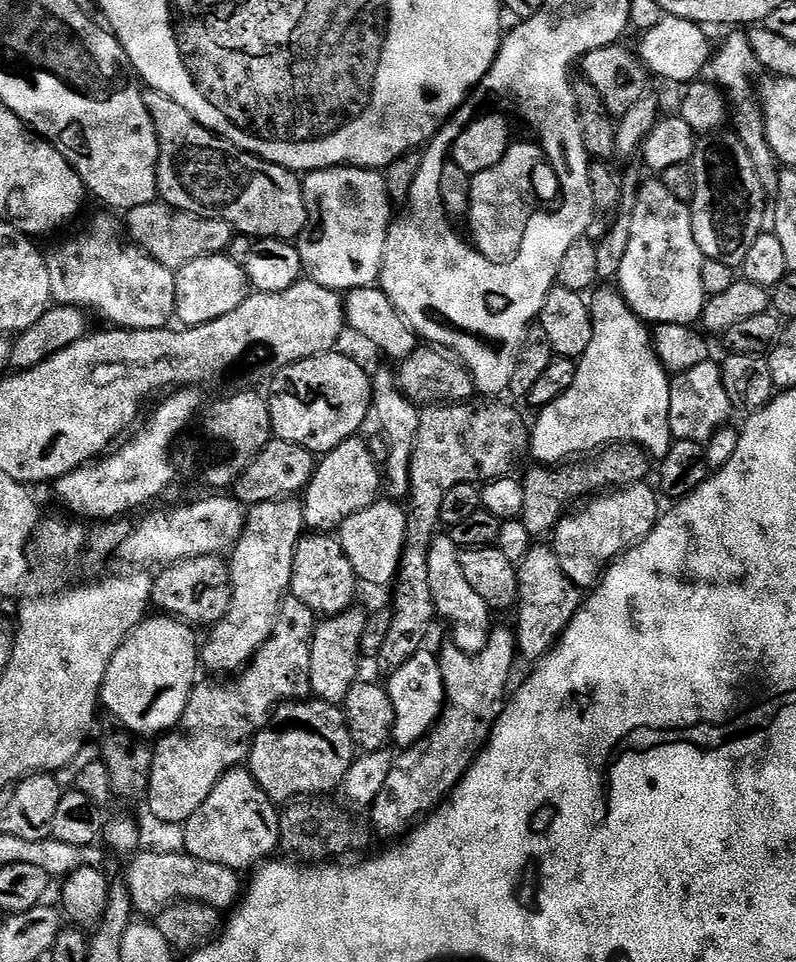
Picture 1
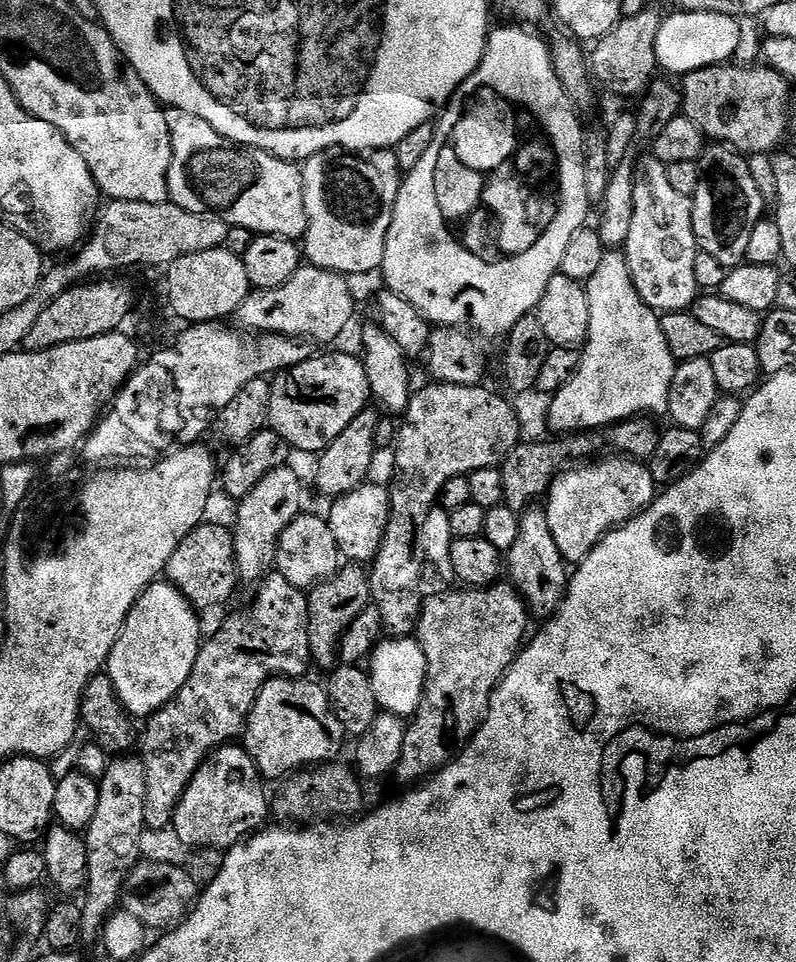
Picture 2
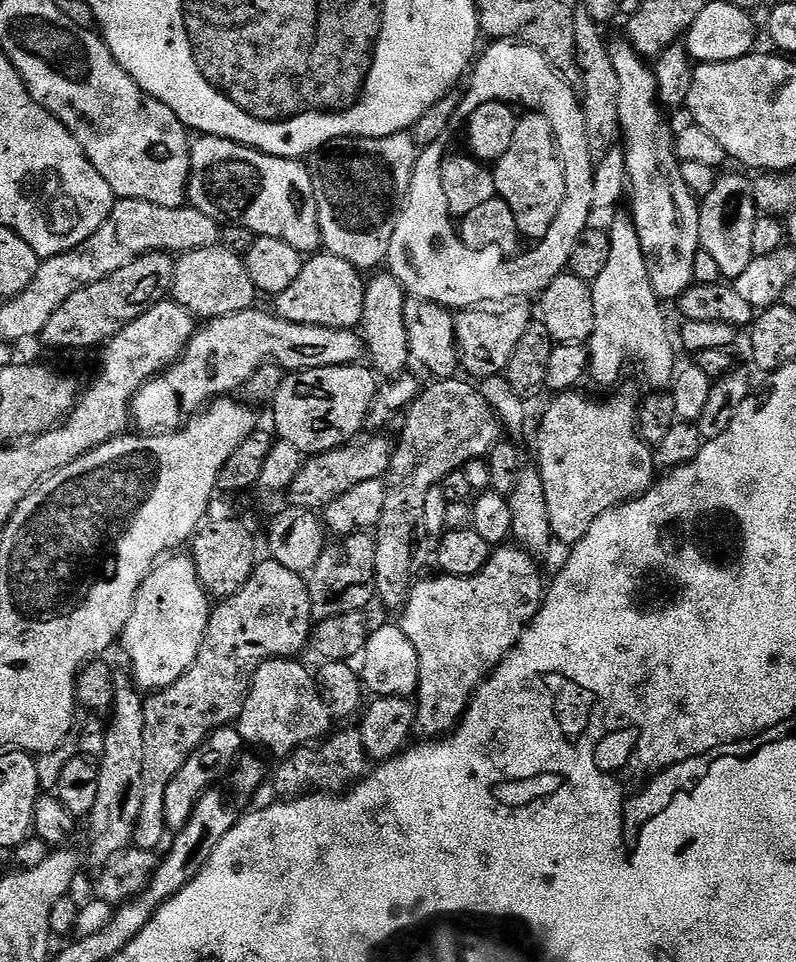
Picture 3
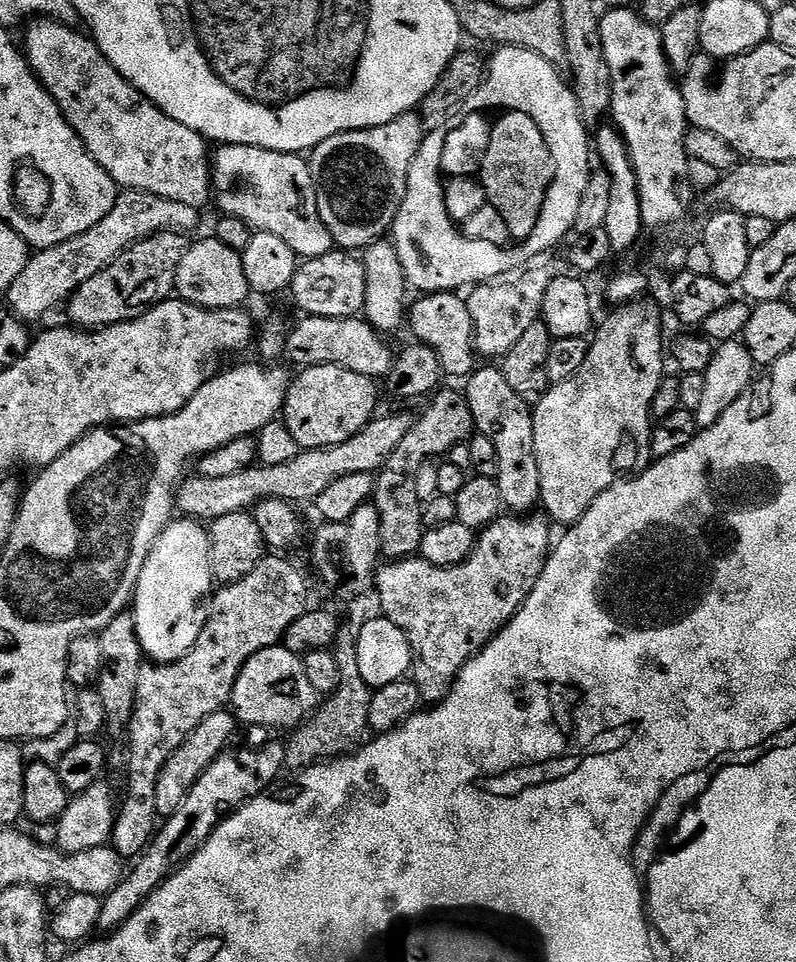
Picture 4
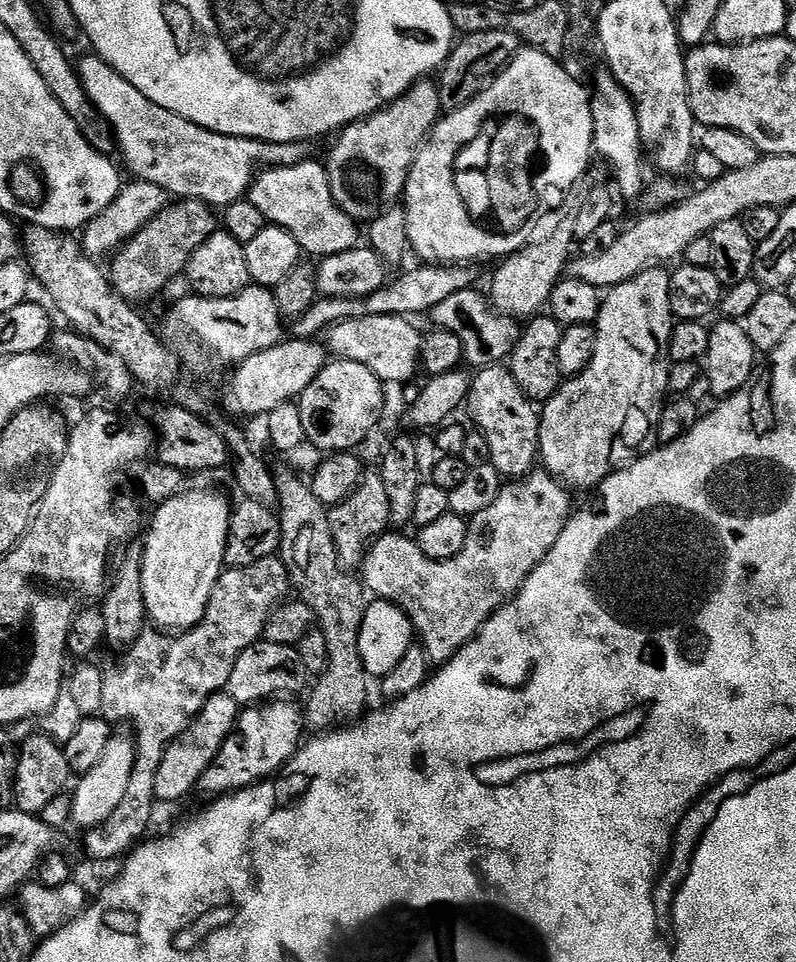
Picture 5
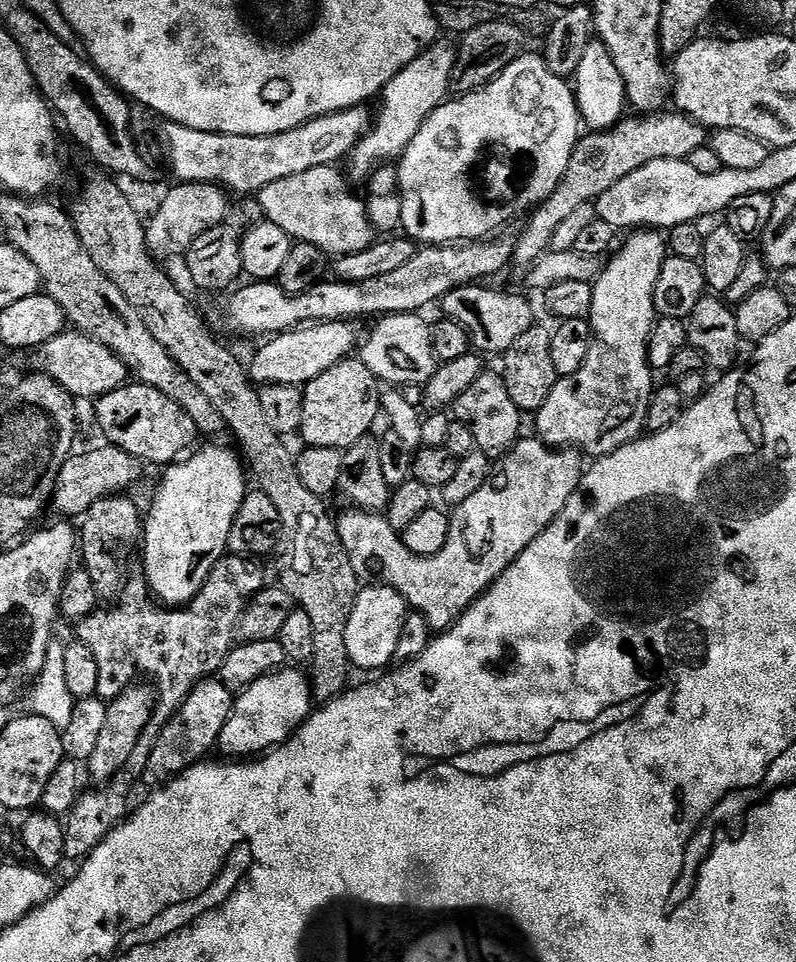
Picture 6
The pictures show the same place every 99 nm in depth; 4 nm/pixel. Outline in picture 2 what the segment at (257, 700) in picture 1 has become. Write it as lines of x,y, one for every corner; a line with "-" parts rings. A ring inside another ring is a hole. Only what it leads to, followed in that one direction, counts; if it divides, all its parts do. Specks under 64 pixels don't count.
269,574
265,576
262,583
257,588
260,589
256,592
256,601
249,606
248,612
240,612
237,616
230,617
209,640
207,637
207,639
201,643
200,653
194,662
194,670
190,670
190,678
186,678
186,686
182,686
182,690
178,690
176,697
170,702
166,702
166,706
162,706
162,710
158,710
153,716
147,717
146,724
148,724
148,729
146,729
145,732
143,729
142,735
139,737
138,752
144,761
144,769
146,770
146,798
144,799
146,818
144,819
144,826
149,832
162,831
171,825
174,810
178,806
178,802
182,798
186,786
194,778
194,774
198,770
200,763
202,763
215,748
221,748
224,744
233,743
233,741
243,733
250,710
254,706
254,702
258,698
258,694
267,680
271,680
274,676
304,678
309,675
308,668
310,669
310,665
312,664
312,651
310,650
310,630
308,629
307,595
305,595
301,589
290,586
290,582
286,582
286,578
282,578
278,574

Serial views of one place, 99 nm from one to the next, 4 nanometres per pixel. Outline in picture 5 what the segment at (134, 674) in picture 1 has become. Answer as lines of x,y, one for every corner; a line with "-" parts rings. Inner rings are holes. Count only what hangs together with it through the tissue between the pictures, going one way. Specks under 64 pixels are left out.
185,494
175,496
172,500
159,505
155,509
156,517
151,517
147,529
148,541
143,541
144,569
142,570
142,594
144,595
144,611
147,619
152,620
157,629
167,630
172,634
180,634
192,628
206,614
206,606
210,602
210,594
218,582
220,573
225,571
224,555
230,530
230,518
233,505
219,500
216,496
191,496

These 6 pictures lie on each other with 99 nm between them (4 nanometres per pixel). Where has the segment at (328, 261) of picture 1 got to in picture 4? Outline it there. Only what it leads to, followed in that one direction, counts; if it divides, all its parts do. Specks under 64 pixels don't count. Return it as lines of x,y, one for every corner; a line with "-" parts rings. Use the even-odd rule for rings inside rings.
407,112
405,116
394,118
394,122
386,122
386,126
378,126
377,128
363,128
357,132
343,132
342,134
334,134
334,138
326,138
326,142
322,142
314,150
314,156
320,159
320,172
318,168
318,188
322,193
322,204
327,212
328,228
332,231
332,237
335,243
344,250
367,250
369,246
376,240
383,240
392,231
392,224
398,218
398,210
402,210
402,202
408,193
408,175
410,174
410,166
414,162
414,158
418,154
420,144
424,140
426,129
424,121
420,119
416,112

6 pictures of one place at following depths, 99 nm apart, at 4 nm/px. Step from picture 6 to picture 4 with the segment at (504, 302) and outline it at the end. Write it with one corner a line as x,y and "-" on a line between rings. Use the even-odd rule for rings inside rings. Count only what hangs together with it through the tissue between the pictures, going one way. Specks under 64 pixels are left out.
434,292
419,297
416,305
410,308
410,328
419,343
430,346
442,358
444,371
449,377
467,378
474,371
474,341
476,326
470,316
468,301
456,292

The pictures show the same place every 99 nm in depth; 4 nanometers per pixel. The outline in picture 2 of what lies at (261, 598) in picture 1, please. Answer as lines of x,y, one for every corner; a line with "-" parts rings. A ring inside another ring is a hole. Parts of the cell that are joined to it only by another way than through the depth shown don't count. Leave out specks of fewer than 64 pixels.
292,466
272,470
270,474
266,474
266,478
262,478
262,482
258,482
258,486
254,486
254,490
250,490
250,494
246,494
246,498
239,500
237,508
240,509
236,512
236,524
234,523
232,537
236,551
236,575
241,581
256,580
255,582
260,582
273,571
278,550
278,538
282,538
282,530
286,530
286,526
290,526
290,522
294,522
294,518
300,515
305,507
303,504
304,484

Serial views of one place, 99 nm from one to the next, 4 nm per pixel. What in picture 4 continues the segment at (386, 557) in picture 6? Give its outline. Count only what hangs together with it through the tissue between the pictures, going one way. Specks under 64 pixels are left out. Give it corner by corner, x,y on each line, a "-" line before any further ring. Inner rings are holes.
504,514
494,523
489,524
487,528
479,533
476,549
470,554
466,562
462,562
453,568
439,568
430,562
419,558
409,558
406,560
394,560
381,563
376,570
376,582
374,585
375,595
380,595
380,604
383,615
388,617
394,626
398,626
406,634
406,638
412,647
412,667
414,669
414,681
416,682
421,698
425,705
435,706
441,703
448,696
448,691
452,689
452,683
458,678
458,674
464,669
470,661
479,654
486,645
490,643
512,621
517,611
526,602
529,594
534,590
536,579
542,574
544,564
548,561
548,554
554,544
554,535
552,536
553,525
549,523
543,515
537,514

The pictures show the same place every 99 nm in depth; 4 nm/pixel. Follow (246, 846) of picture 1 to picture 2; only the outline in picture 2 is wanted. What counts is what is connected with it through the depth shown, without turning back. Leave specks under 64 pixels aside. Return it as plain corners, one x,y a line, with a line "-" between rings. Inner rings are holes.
239,743
215,748
198,766
172,815
170,828
187,848
227,850
256,835
269,823
270,796
264,793
265,777
260,775
250,754

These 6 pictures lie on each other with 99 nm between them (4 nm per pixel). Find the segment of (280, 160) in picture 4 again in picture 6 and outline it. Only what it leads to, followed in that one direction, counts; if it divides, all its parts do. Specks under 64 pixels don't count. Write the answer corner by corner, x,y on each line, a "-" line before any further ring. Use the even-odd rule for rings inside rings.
336,166
306,170
306,174
294,174
294,178
282,178
282,182
270,182
270,186
266,186
258,194
267,223
282,226
282,230
286,230
286,234
290,234
293,241
318,246
323,252
327,252
336,258
358,254
371,247
374,243
374,237
372,237
374,225
369,205
364,205
352,193
351,186
353,187
353,185
350,183
349,177
343,171
340,173
340,170

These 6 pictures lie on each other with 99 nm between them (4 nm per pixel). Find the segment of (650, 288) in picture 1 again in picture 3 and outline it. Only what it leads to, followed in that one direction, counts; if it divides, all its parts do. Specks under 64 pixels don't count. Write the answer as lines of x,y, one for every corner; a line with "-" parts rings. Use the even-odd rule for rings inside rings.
627,39
612,40
608,45
610,61
618,72
621,90
618,97
618,118
622,133
622,147
626,158
630,200
630,215
636,223
638,242
642,244
642,254
646,258
646,274
650,274
650,286
654,286
654,294
661,301
679,301
685,290
692,287
694,281
694,254
698,254
700,246
700,205
695,196
690,194
686,182
682,182
680,159
676,157
674,136
668,133
668,124
664,121
665,109
656,98
656,74
653,65
632,49

